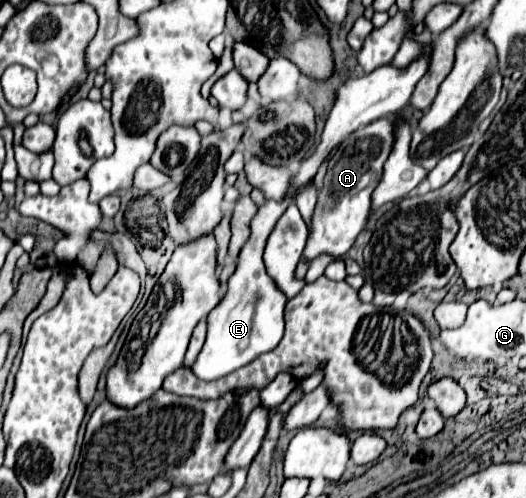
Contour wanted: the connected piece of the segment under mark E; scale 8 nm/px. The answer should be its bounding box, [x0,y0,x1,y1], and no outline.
[191,198,291,380]

